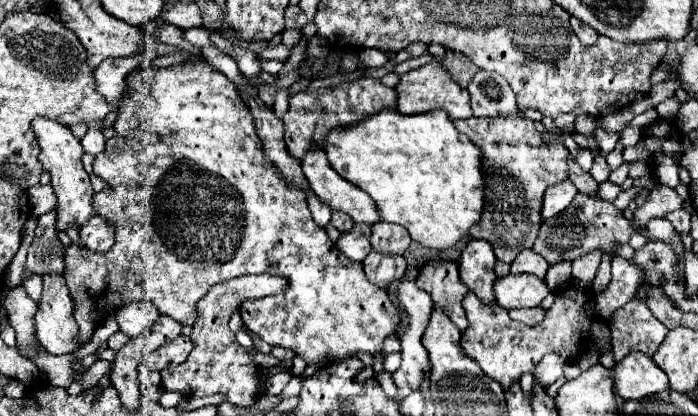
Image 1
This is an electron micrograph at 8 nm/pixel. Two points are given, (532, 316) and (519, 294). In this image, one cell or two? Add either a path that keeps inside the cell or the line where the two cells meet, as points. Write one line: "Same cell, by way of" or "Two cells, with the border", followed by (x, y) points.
Two cells, with the border (508, 311), (513, 309), (534, 308), (534, 306), (540, 305)

